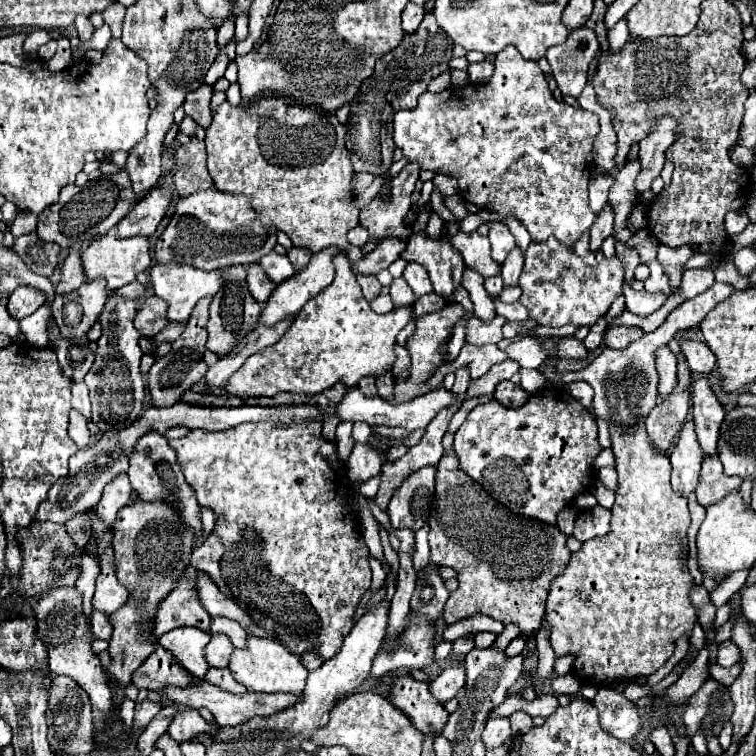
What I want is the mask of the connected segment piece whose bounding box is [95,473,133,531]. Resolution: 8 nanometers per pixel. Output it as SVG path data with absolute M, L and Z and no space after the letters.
M127 473L117 475L117 479L113 479L113 483L105 485L105 491L103 491L101 501L97 503L95 511L97 511L97 517L101 519L101 523L105 523L111 531L115 527L117 511L127 505L127 501L131 499L131 493L133 493L133 489L129 485Z

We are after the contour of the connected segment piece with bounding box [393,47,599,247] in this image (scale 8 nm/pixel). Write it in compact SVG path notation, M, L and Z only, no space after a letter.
M515 47L497 53L493 65L495 73L485 85L469 83L465 87L449 87L441 93L427 91L419 97L415 109L397 111L393 117L393 141L403 151L407 163L419 163L421 171L457 179L459 195L465 201L503 217L519 219L533 241L545 241L553 235L561 245L573 247L595 221L595 213L587 203L587 183L591 179L591 145L599 131L599 119L581 107L559 103L539 63L523 59Z

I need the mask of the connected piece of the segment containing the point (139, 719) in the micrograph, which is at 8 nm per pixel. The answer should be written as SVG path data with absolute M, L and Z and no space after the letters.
M143 701L143 703L137 703L135 705L135 721L133 721L133 727L135 729L145 729L149 725L149 721L157 715L157 711L161 709L159 703L151 703L151 701Z

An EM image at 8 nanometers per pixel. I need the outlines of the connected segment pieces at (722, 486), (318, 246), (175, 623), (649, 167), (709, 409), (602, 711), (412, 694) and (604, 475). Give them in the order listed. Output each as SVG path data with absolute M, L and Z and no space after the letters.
M709 457L709 459L703 459L703 469L701 469L695 495L697 495L697 501L707 508L723 499L725 495L733 493L739 485L741 485L741 479L723 475L723 465L719 457Z
M263 97L263 99L255 101L255 103L249 103L249 107L245 107L245 105L231 107L229 103L223 103L223 105L219 105L219 107L213 111L213 123L211 123L209 129L207 129L205 145L207 145L207 169L209 169L211 179L215 181L215 187L219 187L219 189L225 191L225 193L245 195L245 197L251 201L253 209L255 209L259 215L269 217L269 219L275 223L275 227L277 227L279 231L283 231L283 233L293 241L293 245L297 245L297 247L307 247L307 249L311 249L313 253L323 251L325 247L339 247L339 249L343 249L343 251L349 251L351 243L345 239L345 237L347 237L347 231L359 225L359 207L357 207L355 195L353 195L353 191L351 191L351 177L355 175L355 171L353 171L351 161L349 161L349 151L345 149L345 125L341 125L333 113L327 113L327 111L321 111L321 109L301 107L301 105L297 105L297 103L293 103L293 101L285 101L285 99L281 99L281 97Z
M187 573L181 579L179 587L175 587L157 607L157 615L153 619L153 637L165 635L173 627L201 627L201 631L211 631L211 617L201 607L193 587L195 575Z
M663 117L655 131L651 131L639 143L639 163L641 173L637 175L635 187L639 193L651 189L651 181L661 173L665 163L665 151L677 137L677 123L669 117Z
M697 379L691 391L691 407L693 407L693 423L697 431L697 441L703 449L703 457L717 453L717 437L719 427L723 423L725 411L713 395L707 379Z
M601 687L593 699L593 705L599 711L601 727L621 739L621 741L633 741L639 733L639 711L635 703L627 701L619 691L613 687Z
M403 677L393 681L391 701L425 735L441 735L449 719L449 713L445 711L445 707L441 707L441 703L437 703L429 695L427 683L415 681L413 677Z
M603 467L599 469L599 481L607 487L607 489L617 488L617 471L615 467Z

